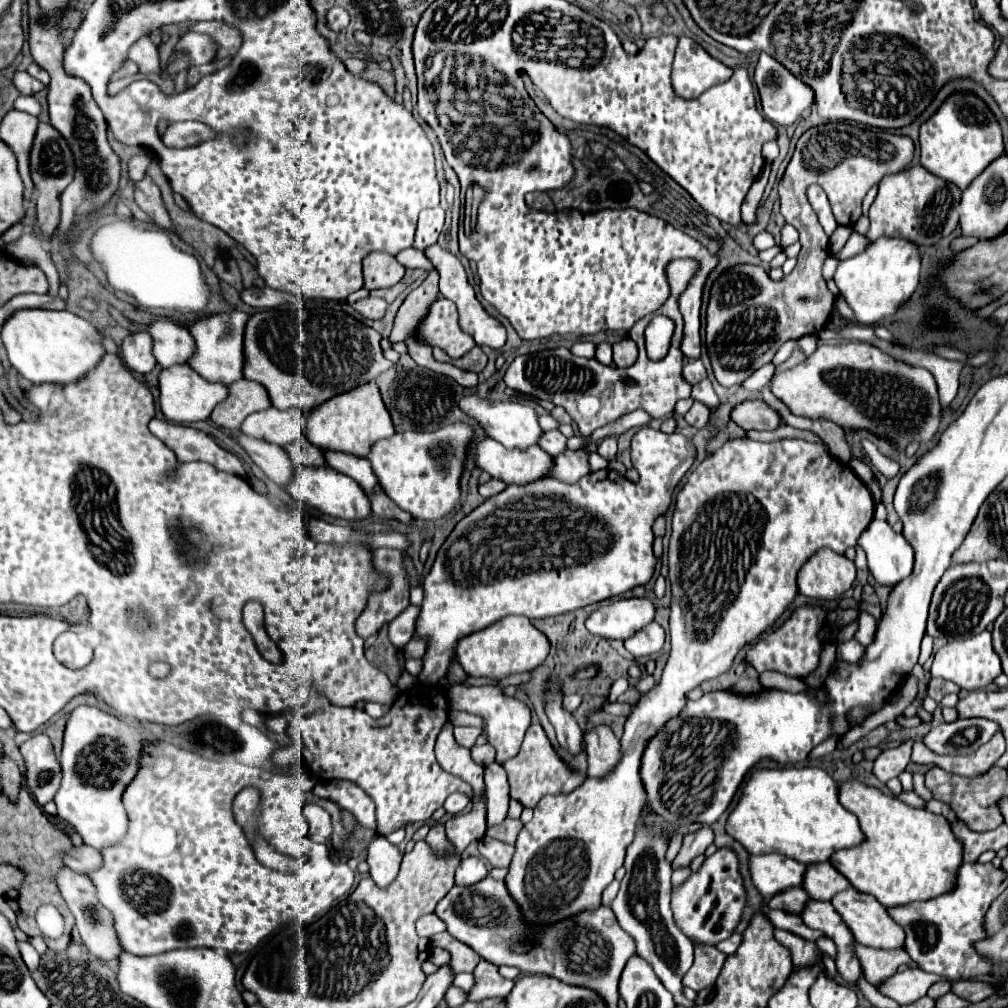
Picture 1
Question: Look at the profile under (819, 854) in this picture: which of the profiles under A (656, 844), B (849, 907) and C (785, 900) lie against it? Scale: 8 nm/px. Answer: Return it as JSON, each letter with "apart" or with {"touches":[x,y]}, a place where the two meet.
{"A":"apart","B":"apart","C":"apart"}

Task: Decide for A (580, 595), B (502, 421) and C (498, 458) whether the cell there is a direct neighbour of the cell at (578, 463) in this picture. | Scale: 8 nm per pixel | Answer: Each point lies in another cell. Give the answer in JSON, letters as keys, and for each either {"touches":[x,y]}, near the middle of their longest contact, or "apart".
{"A":{"touches":[569,483]},"B":"apart","C":{"touches":[551,466]}}

